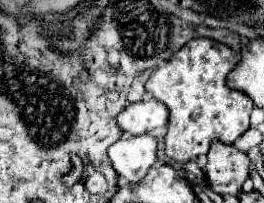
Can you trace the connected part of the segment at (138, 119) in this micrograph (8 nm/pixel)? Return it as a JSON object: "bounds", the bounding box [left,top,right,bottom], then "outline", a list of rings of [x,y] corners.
{"bounds":[117,99,169,135],"outline":[[[149,99],[149,101],[129,103],[117,115],[117,125],[131,135],[143,135],[157,127],[165,127],[167,119],[169,119],[167,107],[155,99]]]}

